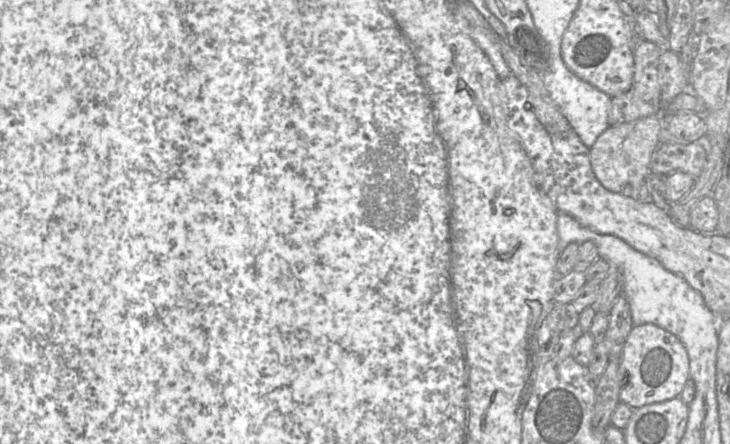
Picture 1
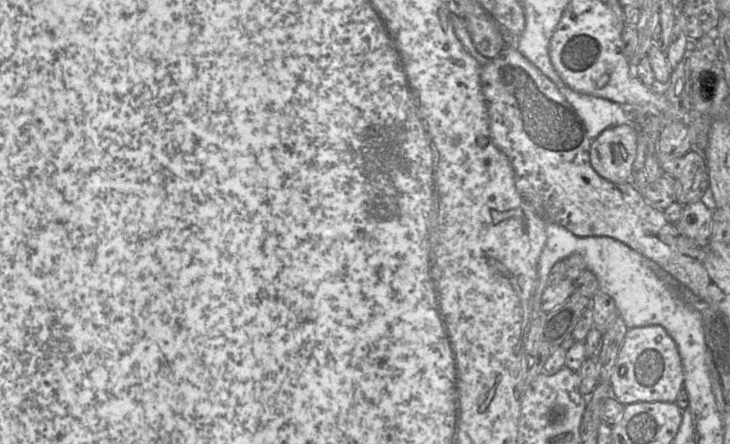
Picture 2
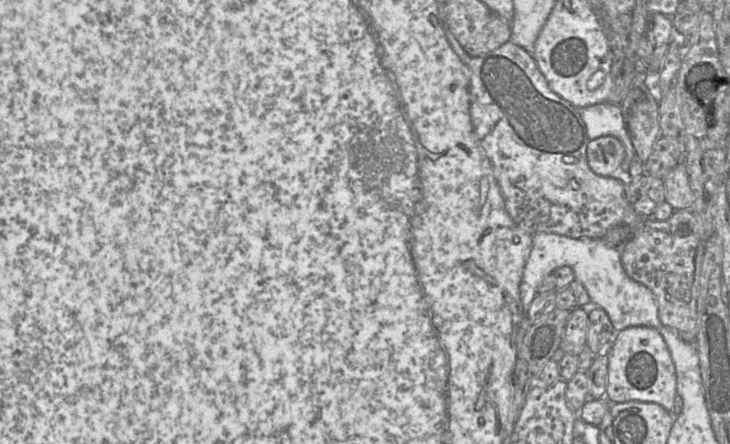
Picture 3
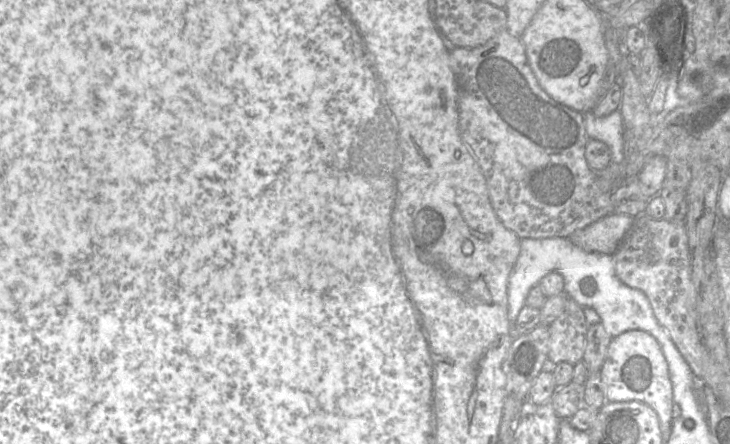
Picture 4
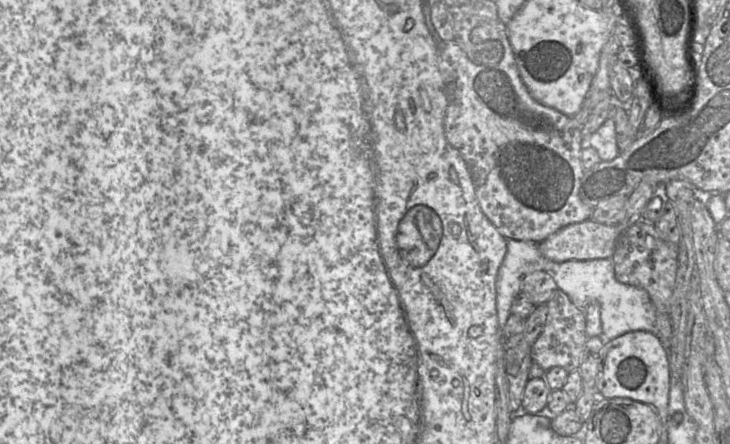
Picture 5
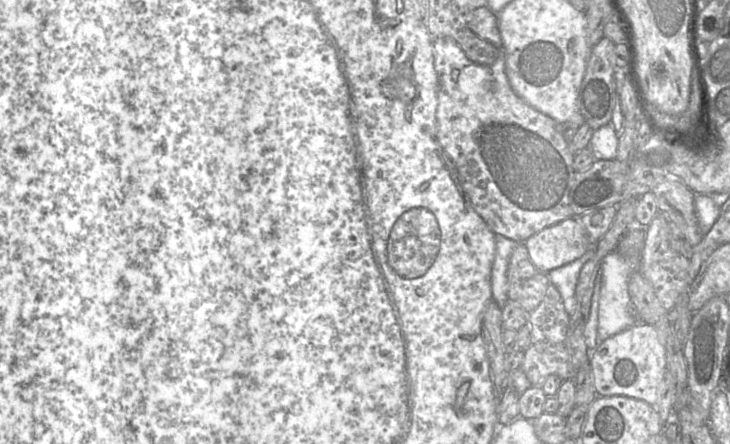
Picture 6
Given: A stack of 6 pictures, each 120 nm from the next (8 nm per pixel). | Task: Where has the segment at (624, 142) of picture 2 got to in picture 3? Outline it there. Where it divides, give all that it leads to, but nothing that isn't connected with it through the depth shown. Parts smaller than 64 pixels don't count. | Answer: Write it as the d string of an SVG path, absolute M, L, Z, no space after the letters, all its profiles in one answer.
M600 136L588 143L588 165L597 175L612 176L620 169L624 159L624 145L614 136Z

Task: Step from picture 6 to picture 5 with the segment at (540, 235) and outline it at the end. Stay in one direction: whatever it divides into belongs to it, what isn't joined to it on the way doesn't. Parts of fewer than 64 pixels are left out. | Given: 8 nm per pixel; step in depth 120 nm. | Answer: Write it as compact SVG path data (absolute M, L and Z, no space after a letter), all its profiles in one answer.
M588 219L563 227L538 247L540 253L553 262L611 259L618 238L627 228Z

